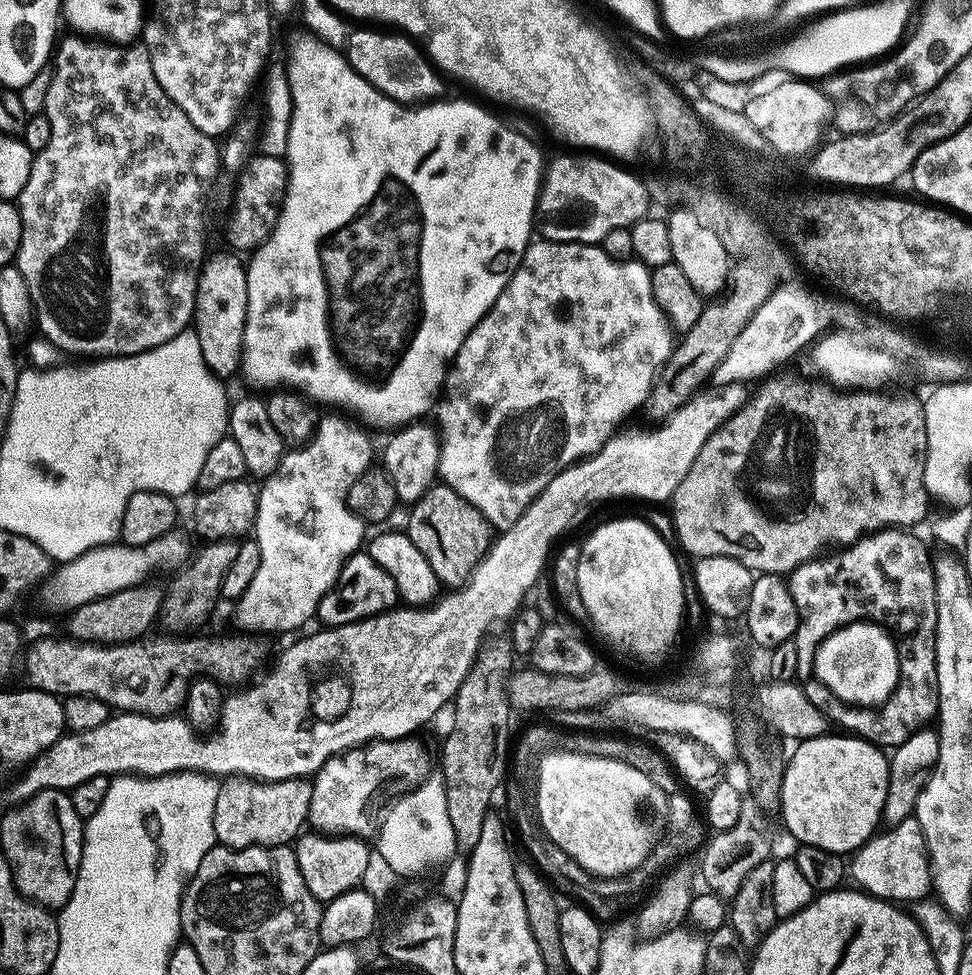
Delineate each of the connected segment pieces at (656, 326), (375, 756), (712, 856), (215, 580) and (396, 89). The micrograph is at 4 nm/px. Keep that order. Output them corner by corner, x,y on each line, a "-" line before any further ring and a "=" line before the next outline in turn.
543,238
529,243
518,270
512,275
502,294
498,294
492,309
470,330
458,354
452,359
448,375
444,377
442,395
434,408
440,438
439,479
453,488
459,496
466,498
466,502
473,504
493,529
511,528
528,509
530,502
534,502
534,498
538,498
538,494
546,490
546,486
563,468
568,468
586,456
593,456
635,408
636,411
643,409
644,399
650,394
656,373
668,361
673,347
673,329
656,304
652,293
652,274
645,264
635,258
615,260
604,253
603,247
594,244
566,244
=
416,738
373,740
363,746
339,752
315,773
308,824
316,827
313,829
317,833
330,836
375,837
378,820
372,817
372,811
376,804
387,805
407,792
413,792
429,776
428,752
=
745,798
742,802
742,814
738,814
738,822
734,822
730,830
722,830
711,837
713,840
705,846
704,853
700,856
700,872
698,868
699,879
701,876
708,883
705,884
707,891
725,902
731,901
738,894
739,887
750,870
773,855
767,820
766,814
755,802
751,798
=
218,540
208,542
203,545
204,549
200,553
195,553
194,558
189,559
183,568
179,569
171,577
172,585
168,592
163,593
160,606
159,619
164,620
164,624
172,634
188,634
191,628
196,628
199,624
204,624
208,620
208,615
216,608
216,603
221,603
220,587
222,578
226,570
230,570
230,562
238,555
240,544
230,540
=
371,27
349,31
346,55
348,65
362,78
366,78
382,94
405,106
419,106
436,102
445,95
441,73
430,63
427,55
415,48
413,41
404,34
387,36
387,31
371,32

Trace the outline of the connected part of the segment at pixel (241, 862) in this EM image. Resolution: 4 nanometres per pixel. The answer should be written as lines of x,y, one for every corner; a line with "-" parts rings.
281,846
275,850
249,850
246,848
228,848
228,854
222,856
226,860
232,860
230,870
226,872
266,872
266,860
270,860
276,868
276,878
282,888
282,898
284,898
284,910
278,916
272,916
262,930
266,930
268,936
274,934
274,940
284,942
282,946
286,954
292,954
292,942
296,942
294,932
308,934
314,932
314,940
320,940
320,927
322,926
322,914
324,913
321,901
310,894
306,882
302,879
302,870
298,870
298,858
291,847

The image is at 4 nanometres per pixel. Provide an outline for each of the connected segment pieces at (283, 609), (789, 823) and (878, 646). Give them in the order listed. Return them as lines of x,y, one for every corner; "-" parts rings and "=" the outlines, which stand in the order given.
332,414
336,416
328,416
319,421
315,436
311,441
299,448
293,448
285,451
283,460
280,465
276,467
275,476
267,477
263,481
262,487
258,492
258,514
256,515
256,526
254,529
254,539
258,550
262,554
262,562
258,566
258,574
254,574
254,579
250,581
250,586
246,586
246,594
242,594
239,600
235,601
234,608
236,608
236,624
237,629
243,630
248,634
260,634
256,632
292,632
295,628
300,628
309,619
310,621
315,617
316,608
322,602
322,598
334,586
334,582
338,578
338,574
342,570
344,563
351,558
355,552
361,551
362,545
365,543
366,525
363,520
360,520
348,508
348,491
354,482
354,478
361,476
367,468
373,467
374,460
372,460
372,444
368,441
368,436
363,432
365,429
352,428
351,424
343,420
346,419
343,415
=
829,734
813,740
802,740
783,765
780,777
780,810
790,835
800,844
822,846
822,850
841,854
855,853
872,839
881,827
883,803
886,801
889,757
877,745
855,734
=
872,621
847,624
821,642
815,652
813,677
846,704
879,707
888,700
900,679
897,643
886,628

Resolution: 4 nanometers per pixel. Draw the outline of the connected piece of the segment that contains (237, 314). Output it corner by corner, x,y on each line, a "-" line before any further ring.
223,251
217,256
209,255
201,267
196,283
196,309
192,319
206,366
215,376
227,378
237,375
240,349
244,347
248,270
245,261
235,251

